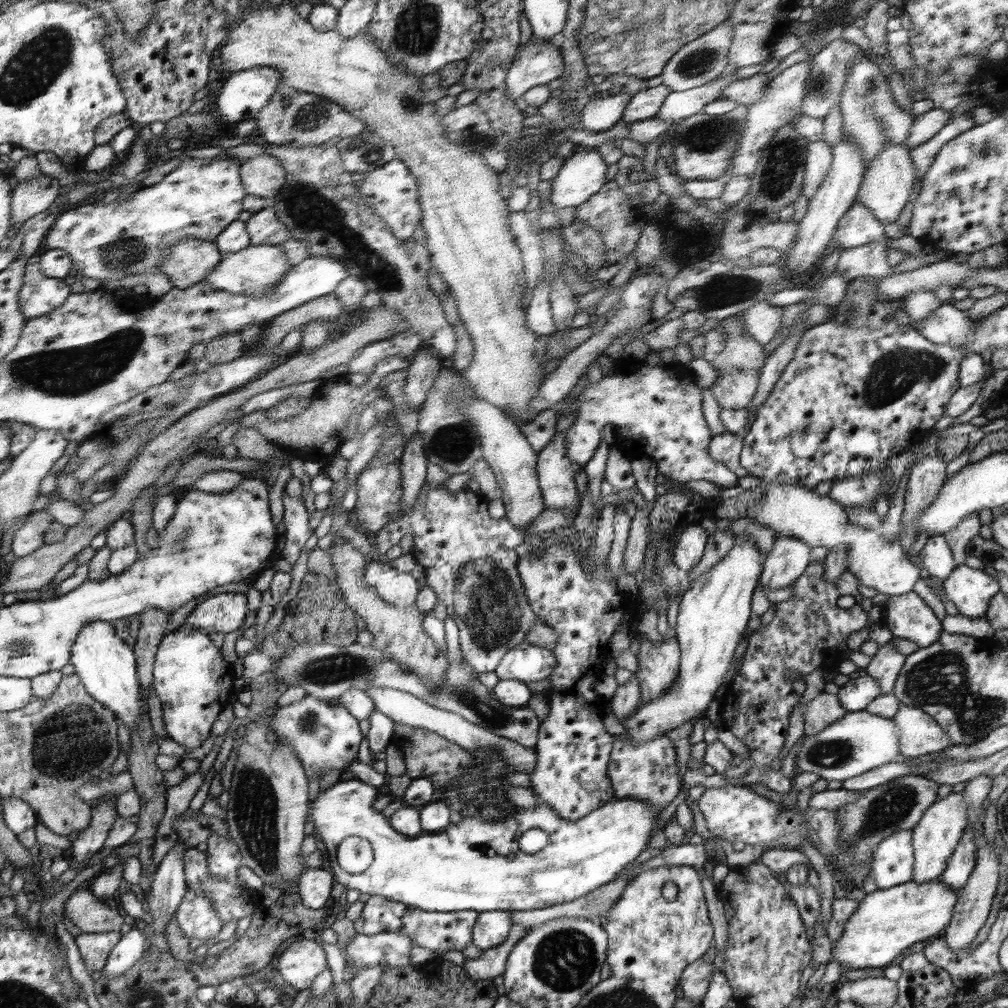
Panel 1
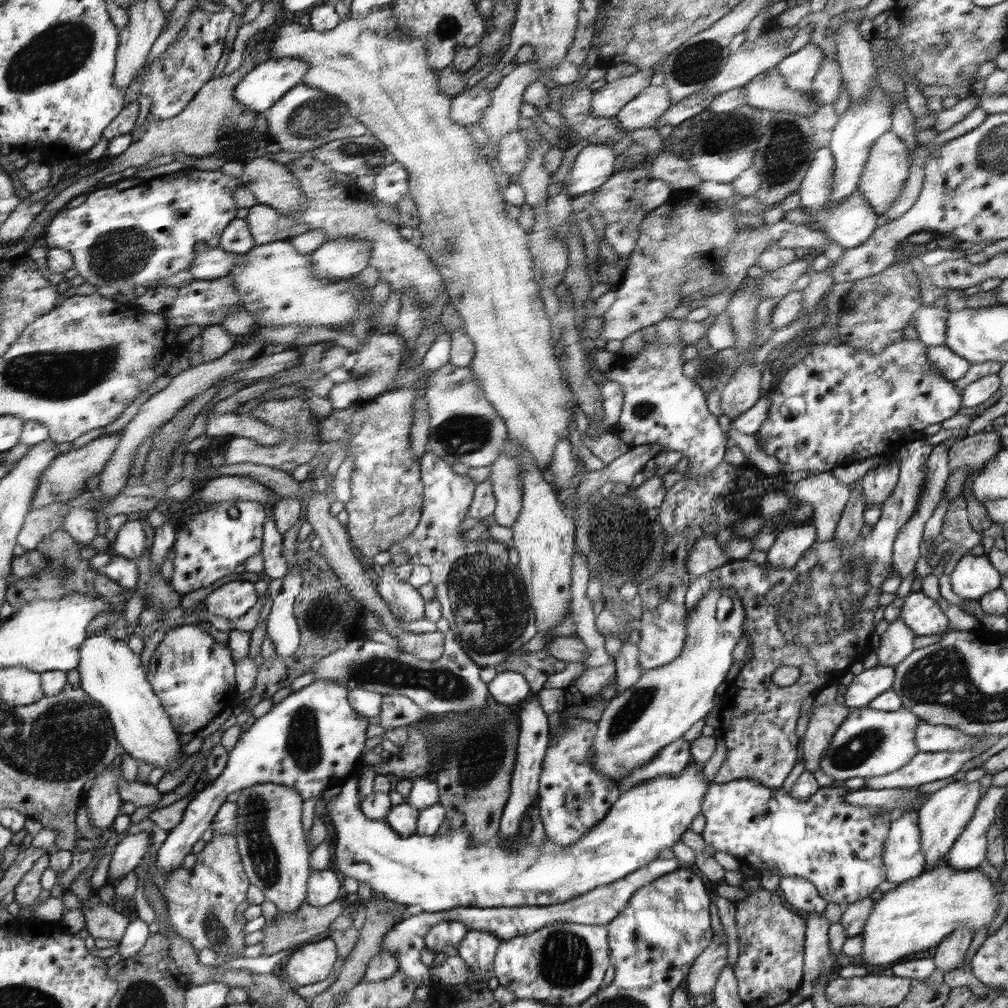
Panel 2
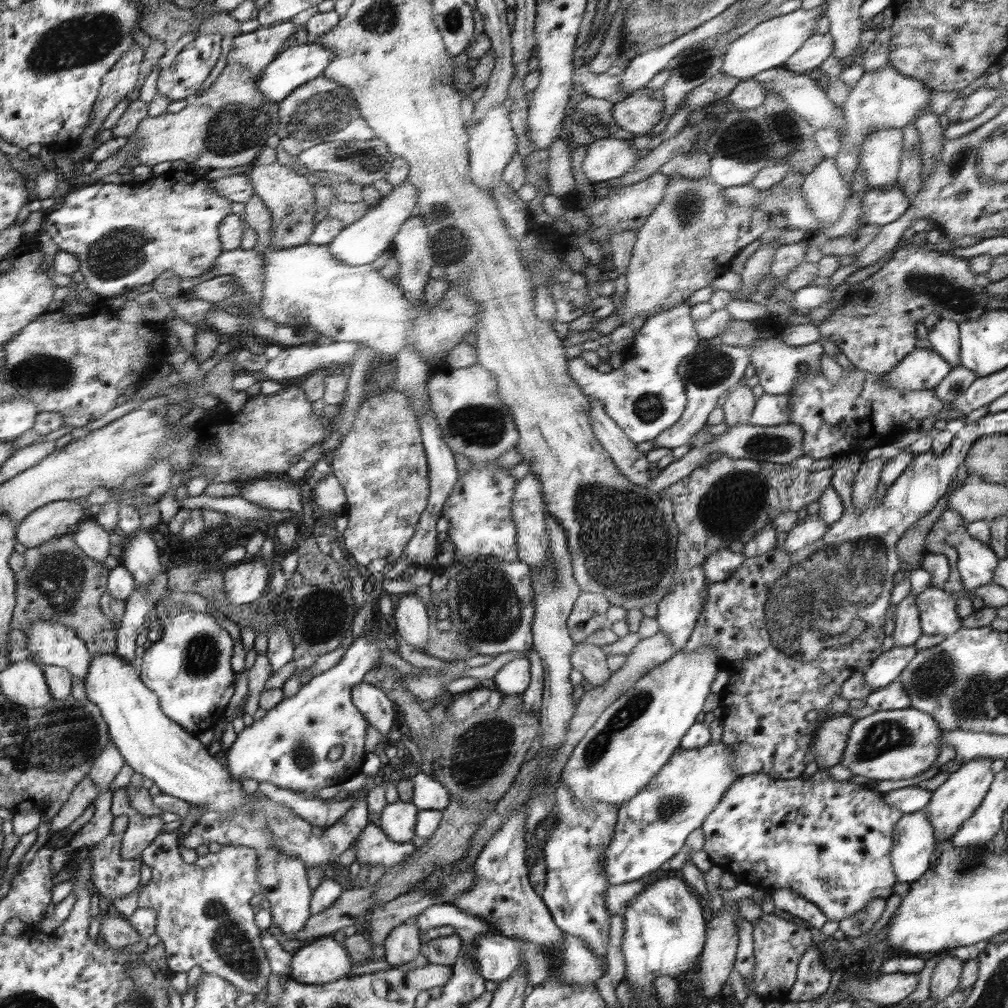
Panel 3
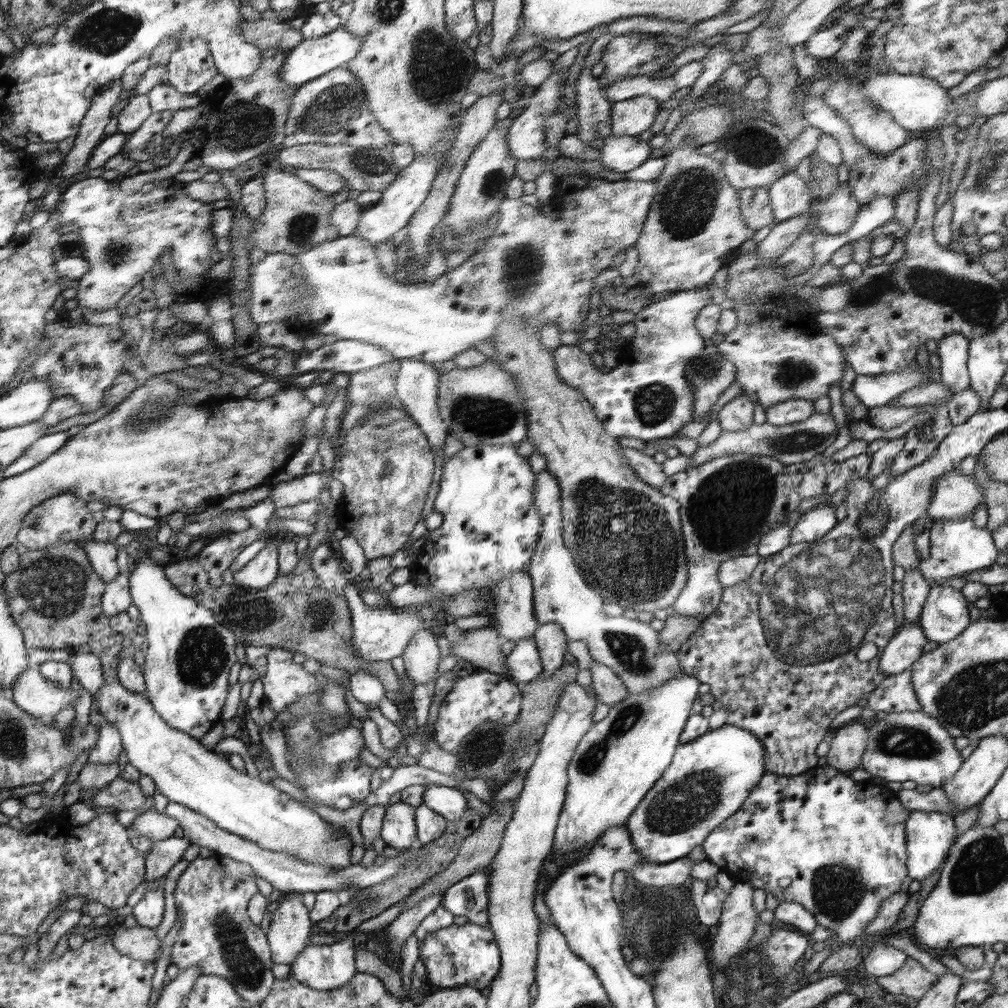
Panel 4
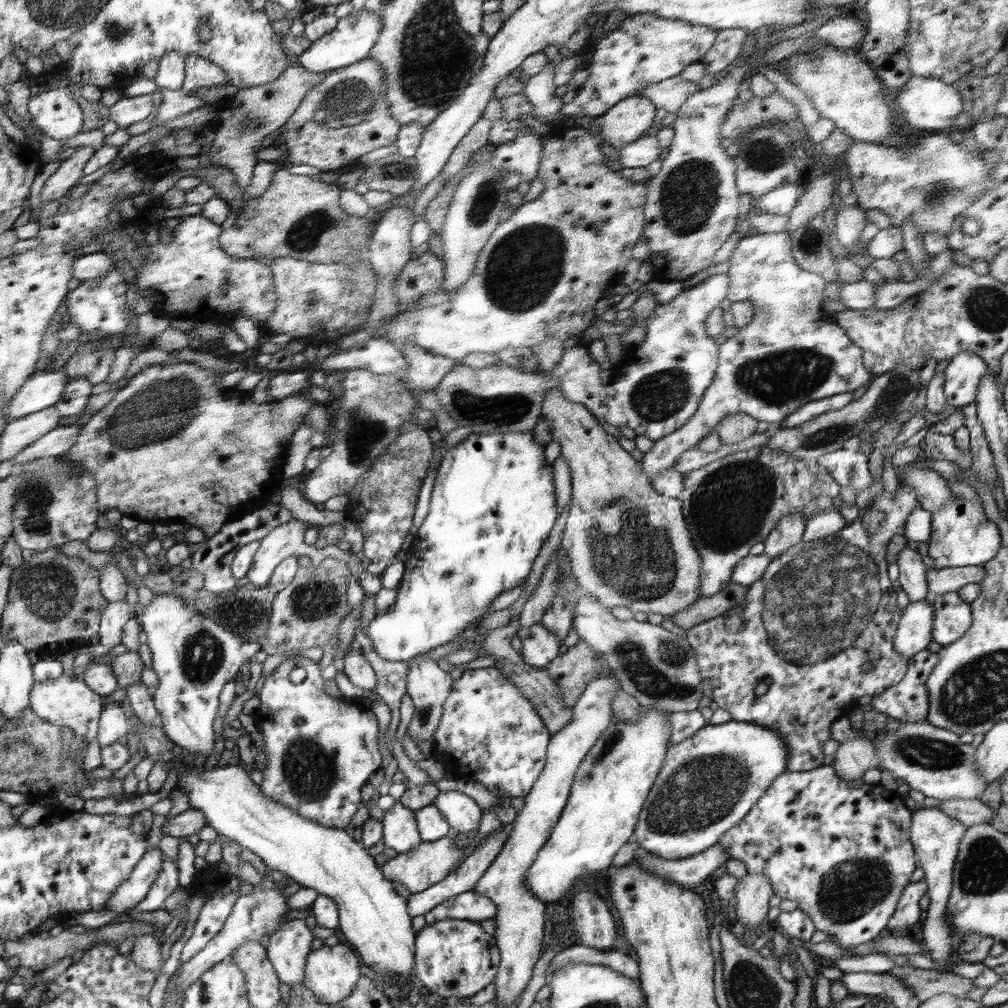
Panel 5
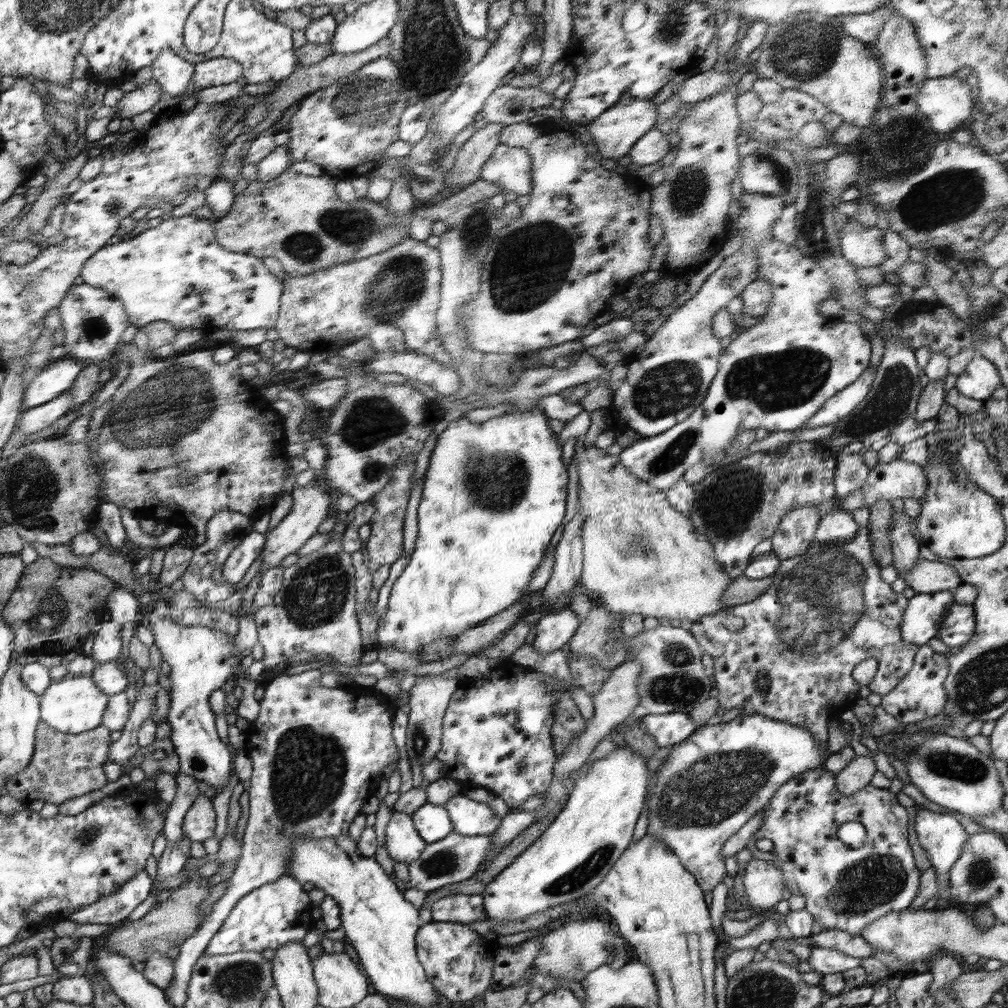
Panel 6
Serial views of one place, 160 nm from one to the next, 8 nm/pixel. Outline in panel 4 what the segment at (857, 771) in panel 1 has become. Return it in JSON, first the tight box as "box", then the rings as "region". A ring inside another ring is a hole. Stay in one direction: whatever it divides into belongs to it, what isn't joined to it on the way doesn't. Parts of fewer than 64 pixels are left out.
{"box":[861,712,964,789],"region":[[[892,712],[884,719],[875,718],[867,727],[867,745],[863,752],[861,767],[865,768],[871,776],[880,776],[887,782],[906,782],[912,780],[916,784],[930,784],[933,788],[942,789],[952,780],[964,762],[960,751],[954,747],[954,739],[936,718],[928,716],[925,712]]]}

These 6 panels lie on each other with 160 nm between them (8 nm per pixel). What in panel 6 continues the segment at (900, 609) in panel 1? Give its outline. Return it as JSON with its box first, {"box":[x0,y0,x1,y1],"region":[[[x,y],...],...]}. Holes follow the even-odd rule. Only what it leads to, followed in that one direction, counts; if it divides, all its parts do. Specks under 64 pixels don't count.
{"box":[935,602,976,648],"region":[[[954,602],[949,604],[935,637],[942,640],[949,648],[964,646],[974,636],[975,626],[976,621],[972,605]]]}

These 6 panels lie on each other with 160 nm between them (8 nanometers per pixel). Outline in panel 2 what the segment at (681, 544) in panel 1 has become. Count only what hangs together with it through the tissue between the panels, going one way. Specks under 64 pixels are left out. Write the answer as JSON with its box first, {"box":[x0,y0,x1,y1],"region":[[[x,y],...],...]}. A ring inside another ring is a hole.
{"box":[686,536,729,578],"region":[[[703,536],[693,544],[693,548],[690,548],[690,555],[686,559],[686,572],[695,578],[727,563],[729,563],[728,556],[724,554],[715,536]]]}

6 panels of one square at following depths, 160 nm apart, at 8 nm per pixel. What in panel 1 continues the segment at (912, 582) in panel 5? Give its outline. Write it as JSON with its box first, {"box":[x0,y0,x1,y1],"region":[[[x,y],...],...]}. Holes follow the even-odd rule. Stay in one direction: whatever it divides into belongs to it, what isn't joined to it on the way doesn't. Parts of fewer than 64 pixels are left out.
{"box":[867,641,907,694],"region":[[[888,641],[883,646],[879,646],[876,655],[871,658],[867,666],[867,674],[875,678],[882,689],[882,694],[890,694],[904,666],[907,656],[900,653],[894,647],[892,641]]]}

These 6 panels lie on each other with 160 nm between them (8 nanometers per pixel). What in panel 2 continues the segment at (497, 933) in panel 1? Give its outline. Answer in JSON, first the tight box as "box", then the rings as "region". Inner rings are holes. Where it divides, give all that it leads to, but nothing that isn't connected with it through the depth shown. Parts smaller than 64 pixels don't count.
{"box":[457,932,502,984],"region":[[[468,932],[467,937],[457,947],[457,956],[466,961],[466,965],[470,967],[470,975],[474,977],[466,984],[480,981],[493,968],[493,961],[500,942],[502,941],[494,937],[492,933]]]}

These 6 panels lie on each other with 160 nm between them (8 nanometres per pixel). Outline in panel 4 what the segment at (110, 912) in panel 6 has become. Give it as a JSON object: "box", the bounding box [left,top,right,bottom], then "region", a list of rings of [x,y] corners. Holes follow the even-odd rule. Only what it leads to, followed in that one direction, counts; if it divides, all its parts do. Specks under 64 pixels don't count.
{"box":[146,836,190,882],"region":[[[187,836],[172,837],[152,843],[146,858],[146,881],[150,882],[159,876],[165,876],[173,870],[176,862],[183,859],[184,851],[190,846]]]}

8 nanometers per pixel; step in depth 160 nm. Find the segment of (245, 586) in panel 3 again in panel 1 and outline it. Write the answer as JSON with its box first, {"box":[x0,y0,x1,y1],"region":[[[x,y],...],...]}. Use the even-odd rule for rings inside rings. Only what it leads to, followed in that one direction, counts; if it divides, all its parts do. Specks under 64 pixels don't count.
{"box":[186,592,248,634],"region":[[[238,592],[213,594],[198,603],[186,619],[188,624],[200,627],[206,634],[211,632],[234,632],[248,616],[246,594]]]}

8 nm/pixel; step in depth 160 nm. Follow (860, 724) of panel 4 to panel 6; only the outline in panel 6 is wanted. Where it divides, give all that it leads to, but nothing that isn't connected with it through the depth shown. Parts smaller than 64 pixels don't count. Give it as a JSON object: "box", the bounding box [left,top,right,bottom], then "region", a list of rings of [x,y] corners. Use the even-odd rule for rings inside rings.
{"box":[835,755,876,796],"region":[[[856,755],[846,767],[835,776],[836,790],[844,796],[850,796],[871,784],[876,765],[872,756]]]}

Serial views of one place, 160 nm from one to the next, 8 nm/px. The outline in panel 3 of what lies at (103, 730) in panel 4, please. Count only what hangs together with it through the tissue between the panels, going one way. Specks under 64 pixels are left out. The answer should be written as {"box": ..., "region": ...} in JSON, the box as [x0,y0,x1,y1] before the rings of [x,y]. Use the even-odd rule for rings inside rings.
{"box":[88,741,125,793],"region":[[[110,741],[100,754],[93,760],[90,773],[88,776],[97,784],[99,793],[102,791],[111,791],[110,783],[122,766],[125,758],[120,754],[116,745]]]}

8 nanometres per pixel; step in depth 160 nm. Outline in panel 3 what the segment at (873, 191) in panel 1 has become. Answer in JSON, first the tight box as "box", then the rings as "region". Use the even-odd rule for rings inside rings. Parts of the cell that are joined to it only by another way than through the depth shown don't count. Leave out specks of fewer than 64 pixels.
{"box":[859,129,903,189],"region":[[[884,129],[867,134],[859,146],[859,162],[870,189],[896,187],[903,153],[903,130]]]}

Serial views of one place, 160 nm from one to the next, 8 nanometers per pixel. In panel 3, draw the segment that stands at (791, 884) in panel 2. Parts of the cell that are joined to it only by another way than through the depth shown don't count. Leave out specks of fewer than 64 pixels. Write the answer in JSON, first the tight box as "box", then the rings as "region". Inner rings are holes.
{"box":[770,888,827,929],"region":[[[779,888],[770,891],[770,893],[777,909],[788,912],[788,914],[807,922],[811,929],[822,929],[826,924],[827,918],[824,917],[822,910],[818,909],[810,900],[796,895],[791,888]]]}

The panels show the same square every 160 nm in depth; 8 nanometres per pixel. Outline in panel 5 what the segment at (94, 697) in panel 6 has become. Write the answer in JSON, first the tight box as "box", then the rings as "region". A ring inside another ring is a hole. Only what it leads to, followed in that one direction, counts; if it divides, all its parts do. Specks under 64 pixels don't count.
{"box":[29,674,104,772],"region":[[[64,674],[60,675],[57,679],[50,679],[44,682],[36,682],[31,693],[31,706],[29,709],[32,710],[32,712],[50,724],[59,727],[68,726],[70,730],[73,730],[75,732],[76,736],[84,737],[88,741],[82,764],[82,768],[87,772],[101,767],[102,765],[101,746],[98,742],[98,734],[99,720],[103,713],[103,697],[104,696],[102,696],[100,693],[93,691],[91,687],[87,685],[87,682],[82,679],[82,677],[74,678]]]}

